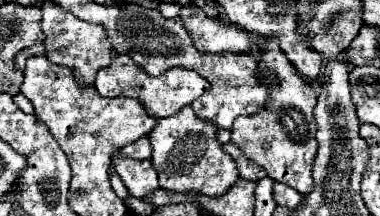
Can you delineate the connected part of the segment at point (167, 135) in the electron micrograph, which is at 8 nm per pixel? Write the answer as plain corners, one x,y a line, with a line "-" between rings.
191,106
181,108
177,116
161,118
149,134
153,146
153,168
157,170
157,178
161,190
167,192
195,192
201,196
223,196
239,178
237,166
231,156
221,150
217,142
217,126
199,120

